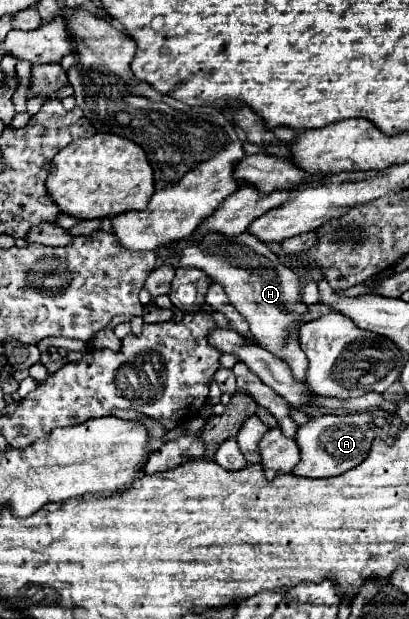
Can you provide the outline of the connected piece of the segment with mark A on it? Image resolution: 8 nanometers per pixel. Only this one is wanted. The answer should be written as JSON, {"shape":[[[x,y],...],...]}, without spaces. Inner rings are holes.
{"shape":[[[365,411],[365,413],[353,413],[353,415],[319,415],[311,419],[309,423],[301,425],[295,441],[301,449],[301,461],[291,471],[299,477],[311,477],[311,479],[323,479],[323,477],[335,477],[351,469],[353,465],[359,465],[365,461],[371,443],[375,439],[375,433],[367,427],[371,419],[383,417],[383,411]]]}

